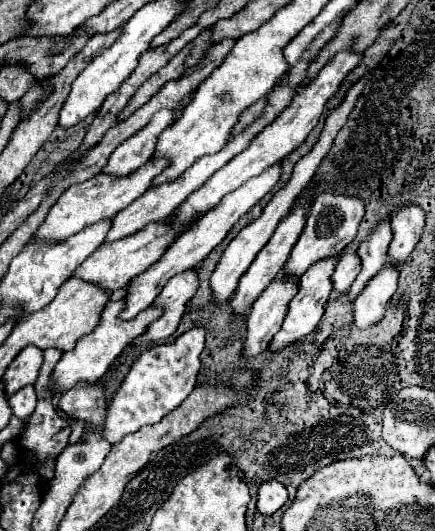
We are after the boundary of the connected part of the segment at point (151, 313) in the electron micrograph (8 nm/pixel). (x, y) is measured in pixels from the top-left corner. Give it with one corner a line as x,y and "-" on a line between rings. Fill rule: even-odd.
120,300
118,302
108,302
96,330
92,334
84,336
84,340
80,340
80,344
76,344
74,350
62,354
60,362
54,368
52,394
62,394
68,388
76,386
78,382
98,382
106,374
106,370
112,366
112,362
122,354
122,350
128,344
132,344
132,340
136,336
140,336
140,332
146,330
148,322
152,322
160,316
160,310
150,306
144,312
140,312
140,316
136,316
136,320
130,320
130,322
124,322
124,324
120,324
120,320
116,320
118,314
120,314

